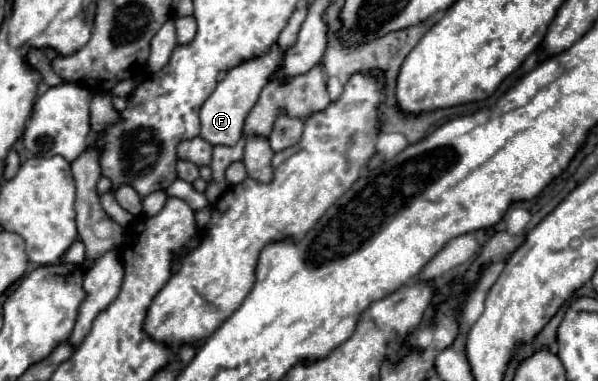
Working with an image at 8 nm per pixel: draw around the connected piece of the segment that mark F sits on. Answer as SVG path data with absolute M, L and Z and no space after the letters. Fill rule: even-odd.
M273 46L265 56L247 60L237 68L229 70L227 76L217 84L213 94L201 106L201 138L207 140L211 146L235 146L243 132L243 122L249 110L255 106L261 88L271 80L273 72L281 64L281 50Z

